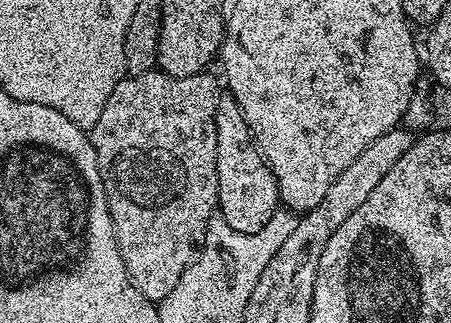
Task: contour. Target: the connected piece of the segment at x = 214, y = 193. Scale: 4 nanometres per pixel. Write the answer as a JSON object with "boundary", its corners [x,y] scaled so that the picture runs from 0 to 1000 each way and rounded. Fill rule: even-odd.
{"boundary":[[[353,211],[324,223],[322,229],[284,229],[266,245],[262,260],[253,260],[253,285],[244,285],[244,310],[235,310],[235,334],[226,334],[226,359],[217,359],[217,384],[208,384],[200,406],[204,455],[217,483],[217,533],[226,545],[226,570],[235,594],[235,619],[244,644],[244,669],[253,693],[253,721],[262,743],[262,768],[271,780],[271,805],[279,817],[279,842],[324,916],[324,929],[353,938],[395,892],[395,867],[404,867],[404,842],[421,830],[435,805],[439,777],[450,765],[452,734],[461,715],[466,681],[481,659],[483,628],[483,446],[479,443],[479,254],[468,241],[468,226],[432,229],[430,235],[404,235],[388,241],[375,229],[361,229]]]}

